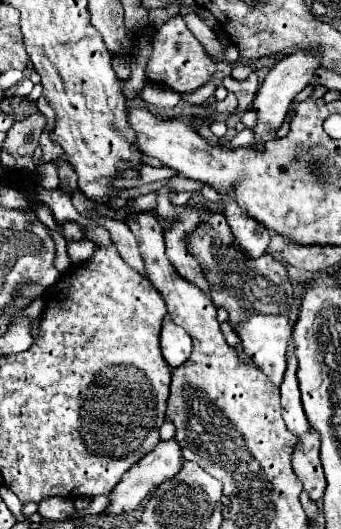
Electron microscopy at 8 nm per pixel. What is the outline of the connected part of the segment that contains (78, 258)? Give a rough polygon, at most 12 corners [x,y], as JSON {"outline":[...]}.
{"outline":[[66,240],[72,264],[86,262],[94,254],[90,240]]}

